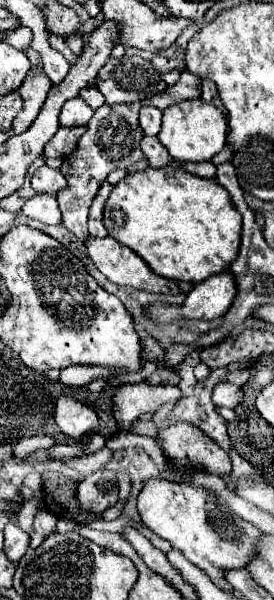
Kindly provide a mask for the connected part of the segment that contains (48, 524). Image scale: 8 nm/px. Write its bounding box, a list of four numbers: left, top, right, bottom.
[30,508,58,548]

